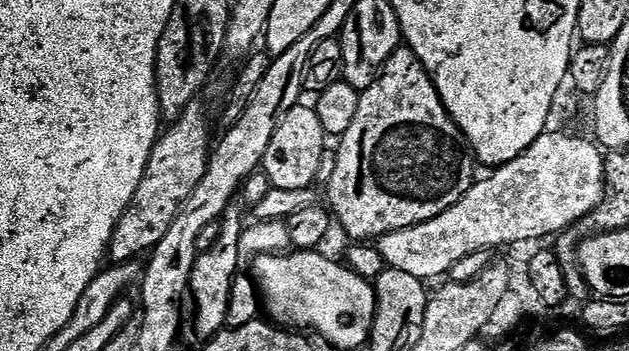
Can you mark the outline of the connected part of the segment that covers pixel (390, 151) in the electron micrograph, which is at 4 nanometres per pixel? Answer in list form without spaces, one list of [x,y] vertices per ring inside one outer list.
[[[406,48],[395,50],[375,83],[360,93],[357,116],[353,116],[349,132],[345,132],[338,142],[336,167],[325,187],[331,201],[330,213],[338,225],[339,222],[343,225],[351,240],[378,240],[398,230],[425,224],[425,220],[433,220],[433,216],[441,216],[441,212],[453,208],[477,178],[477,162],[463,141],[463,133],[449,116],[421,60]]]

